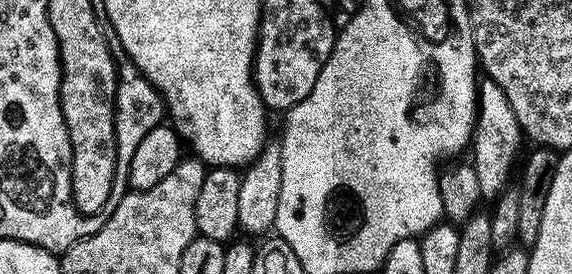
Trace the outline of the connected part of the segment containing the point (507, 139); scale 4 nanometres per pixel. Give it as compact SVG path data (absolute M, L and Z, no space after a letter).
M481 80L476 91L476 130L472 133L470 146L470 163L478 175L481 198L495 199L509 188L511 181L508 180L511 177L513 180L514 170L521 156L520 141L522 142L520 124L510 107L510 99L506 99L506 94L503 93L502 87L498 87L498 83Z

